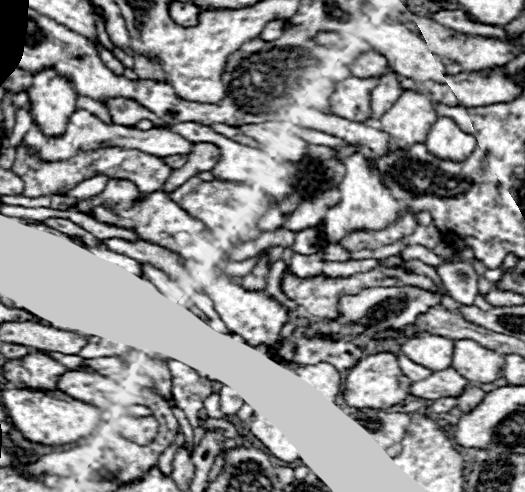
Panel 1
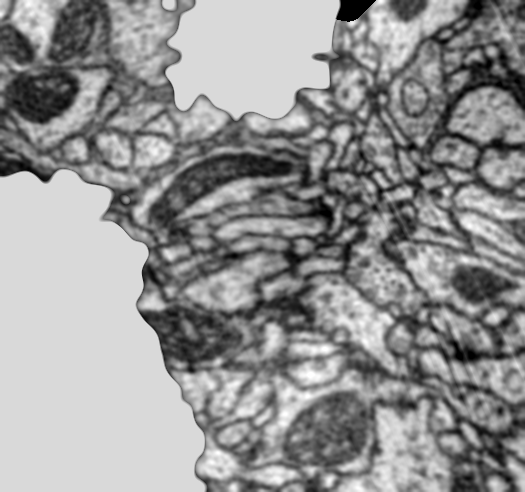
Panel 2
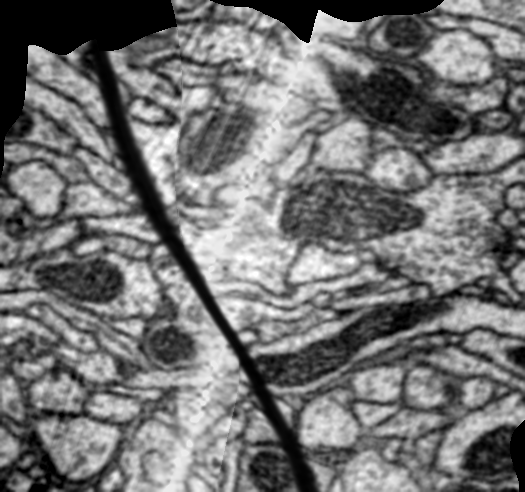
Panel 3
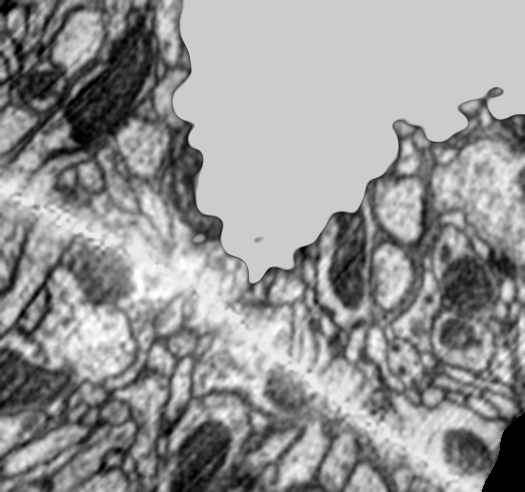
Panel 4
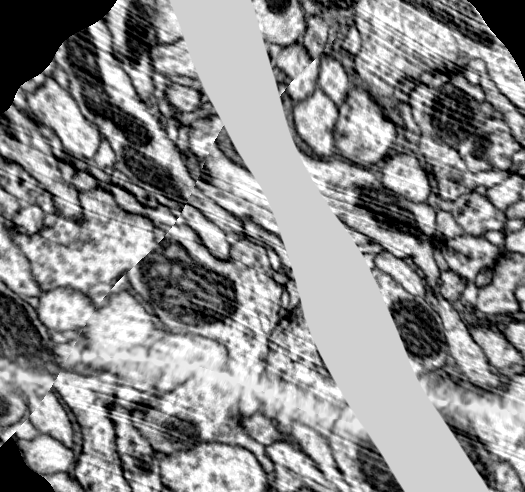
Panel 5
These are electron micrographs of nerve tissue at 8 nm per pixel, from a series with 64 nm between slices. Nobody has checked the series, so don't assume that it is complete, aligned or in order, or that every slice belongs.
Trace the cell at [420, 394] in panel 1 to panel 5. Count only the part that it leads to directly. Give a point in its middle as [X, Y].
[295, 60]

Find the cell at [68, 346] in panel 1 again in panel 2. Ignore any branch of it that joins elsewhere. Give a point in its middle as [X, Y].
[473, 197]

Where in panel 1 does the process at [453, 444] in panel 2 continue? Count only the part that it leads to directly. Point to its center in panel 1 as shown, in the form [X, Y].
[151, 68]

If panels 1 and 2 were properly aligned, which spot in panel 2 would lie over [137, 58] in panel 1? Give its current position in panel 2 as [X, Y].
[469, 466]

